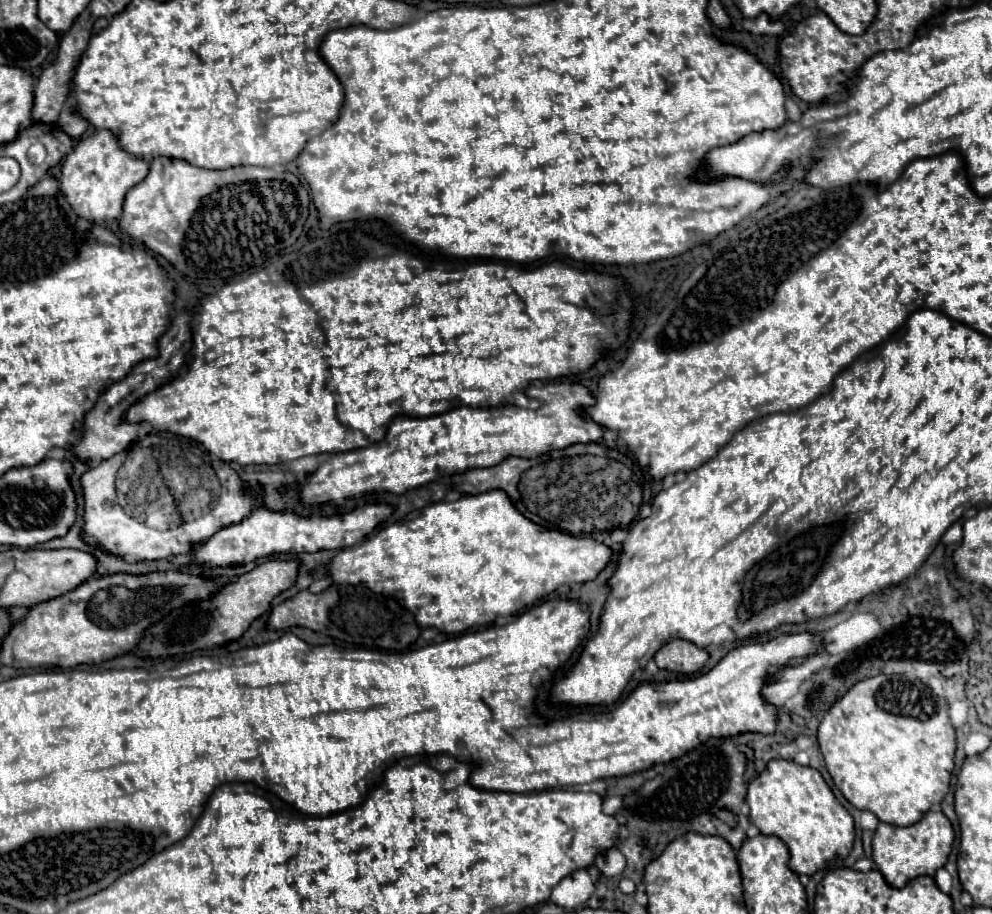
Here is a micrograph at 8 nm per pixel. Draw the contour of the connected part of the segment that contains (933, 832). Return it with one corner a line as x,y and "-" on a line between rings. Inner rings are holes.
927,811
921,821
909,827
895,827
887,823
879,823
873,837
873,861
877,869
883,873
885,881
891,887
901,889
907,881
921,875
935,875
947,863
955,833
949,819
941,811

